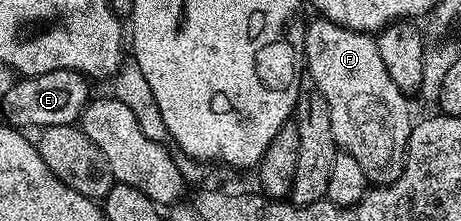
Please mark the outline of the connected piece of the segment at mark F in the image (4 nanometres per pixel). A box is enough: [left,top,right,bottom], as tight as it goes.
[305,19,411,186]

